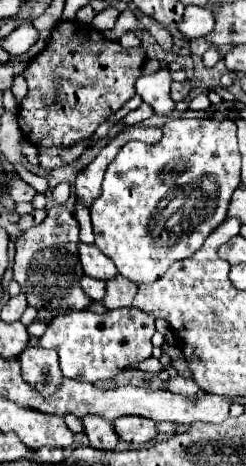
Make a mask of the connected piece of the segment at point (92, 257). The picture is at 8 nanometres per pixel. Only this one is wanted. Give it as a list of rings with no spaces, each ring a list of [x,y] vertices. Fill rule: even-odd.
[[[81,243],[79,245],[79,257],[81,257],[83,271],[87,277],[101,279],[101,281],[109,281],[109,279],[117,277],[117,267],[95,245]]]

